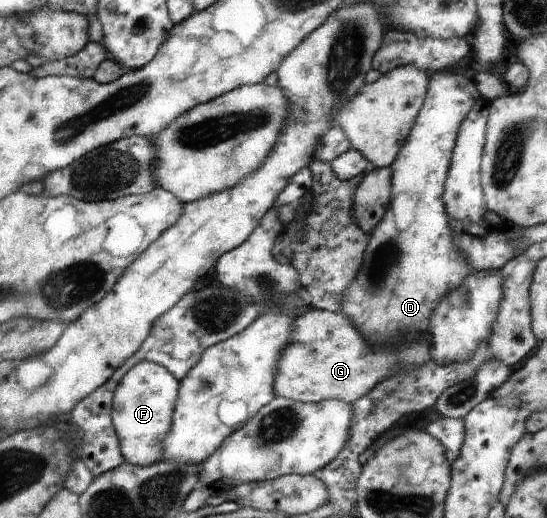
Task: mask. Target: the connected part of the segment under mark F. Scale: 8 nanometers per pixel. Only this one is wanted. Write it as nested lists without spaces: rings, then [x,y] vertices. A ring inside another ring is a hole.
[[[147,360],[140,361],[121,378],[114,391],[111,419],[127,462],[150,466],[162,460],[163,440],[171,432],[179,388],[179,380],[170,370]]]

